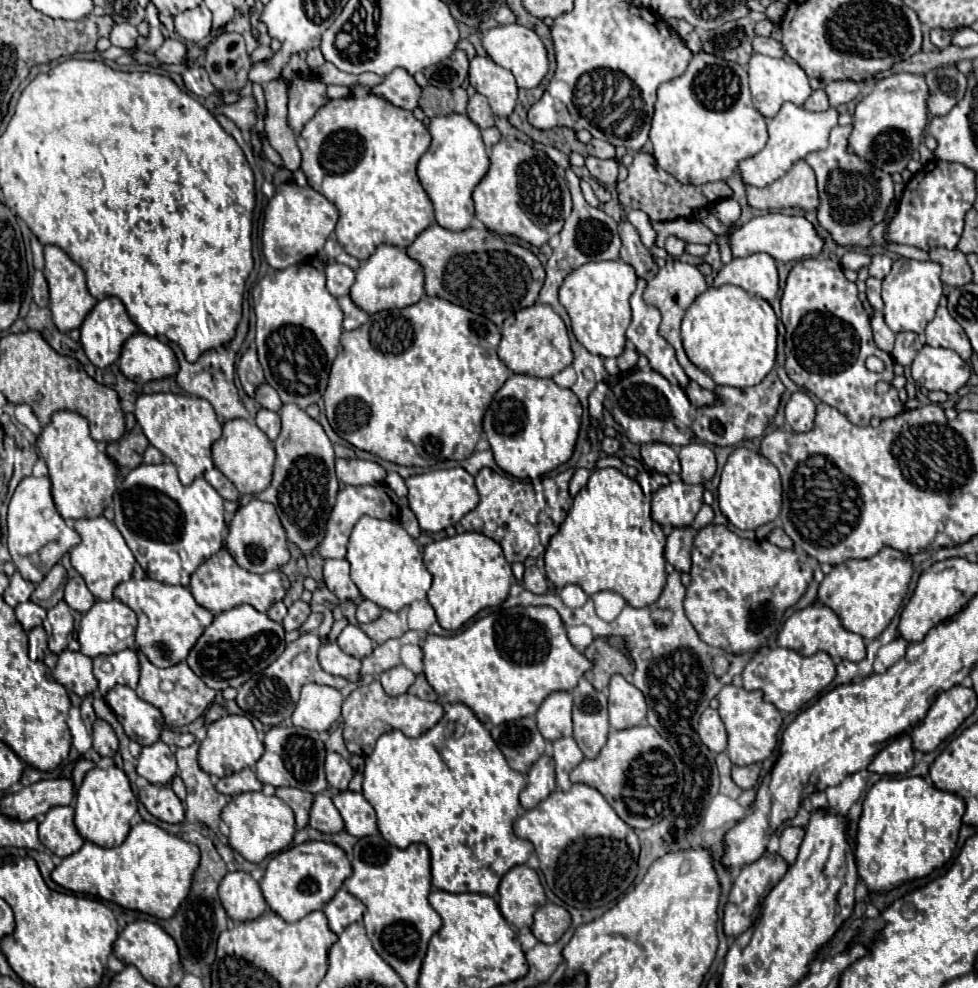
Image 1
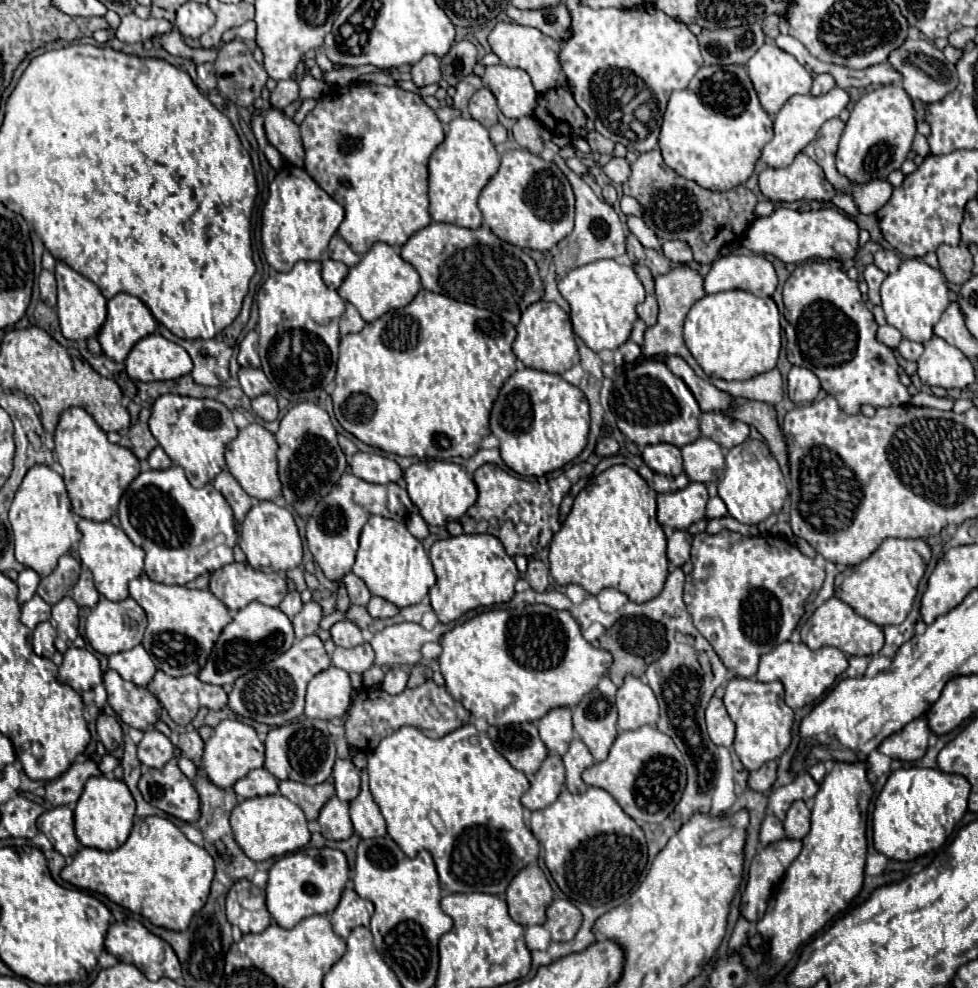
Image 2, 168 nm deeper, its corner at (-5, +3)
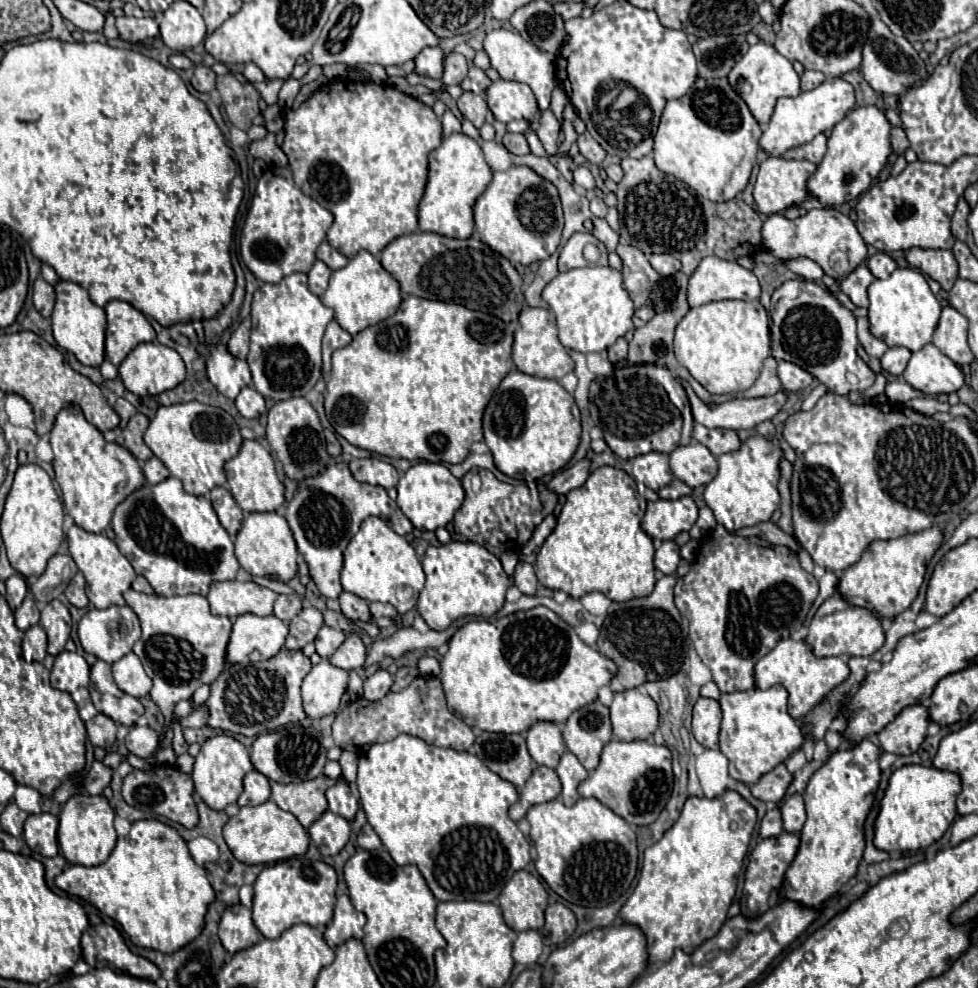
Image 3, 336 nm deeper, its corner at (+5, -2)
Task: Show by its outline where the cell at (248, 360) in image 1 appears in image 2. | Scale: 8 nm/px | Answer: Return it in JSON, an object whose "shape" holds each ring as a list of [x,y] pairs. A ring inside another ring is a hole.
{"shape":[[[255,330],[247,332],[247,336],[241,340],[239,344],[239,364],[241,366],[259,366],[259,354],[257,354],[257,346],[259,346],[259,334]]]}

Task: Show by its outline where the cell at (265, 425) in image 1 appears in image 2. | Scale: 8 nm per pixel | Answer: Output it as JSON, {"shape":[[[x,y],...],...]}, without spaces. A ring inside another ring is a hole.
{"shape":[[[263,394],[263,396],[257,396],[251,400],[251,406],[253,406],[253,412],[257,416],[261,416],[263,420],[275,420],[279,410],[277,410],[277,400],[273,394]]]}

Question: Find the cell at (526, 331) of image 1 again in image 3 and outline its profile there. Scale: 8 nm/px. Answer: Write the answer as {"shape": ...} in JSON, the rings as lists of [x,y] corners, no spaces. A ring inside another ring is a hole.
{"shape":[[[525,307],[519,315],[519,329],[515,331],[513,341],[513,363],[521,373],[545,377],[545,379],[561,379],[565,373],[573,371],[573,359],[569,357],[567,349],[557,339],[557,323],[555,315],[547,309]]]}

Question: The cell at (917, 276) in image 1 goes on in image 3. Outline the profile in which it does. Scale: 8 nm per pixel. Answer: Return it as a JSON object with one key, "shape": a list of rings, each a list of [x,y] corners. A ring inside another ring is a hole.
{"shape":[[[897,267],[887,279],[875,279],[869,285],[869,321],[873,335],[881,337],[889,347],[901,345],[909,351],[919,351],[931,343],[933,329],[937,327],[937,317],[941,305],[931,293],[927,279],[921,271],[913,267]]]}

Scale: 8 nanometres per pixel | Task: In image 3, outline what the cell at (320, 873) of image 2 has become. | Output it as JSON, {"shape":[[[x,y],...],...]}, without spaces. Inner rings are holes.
{"shape":[[[309,859],[279,861],[275,865],[265,867],[259,873],[253,887],[255,887],[253,923],[269,939],[277,939],[291,925],[307,923],[319,927],[327,925],[333,917],[337,873],[331,865],[323,861],[309,861]]]}

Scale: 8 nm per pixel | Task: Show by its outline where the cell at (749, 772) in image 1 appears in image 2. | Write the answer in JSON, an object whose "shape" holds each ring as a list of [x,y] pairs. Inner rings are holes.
{"shape":[[[767,762],[749,774],[749,788],[755,792],[769,792],[777,778],[777,762]]]}

